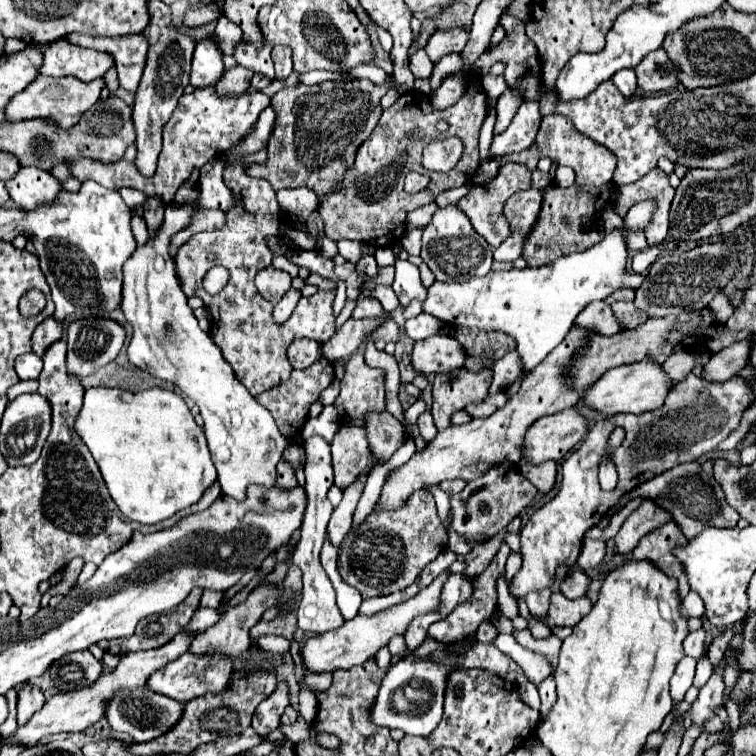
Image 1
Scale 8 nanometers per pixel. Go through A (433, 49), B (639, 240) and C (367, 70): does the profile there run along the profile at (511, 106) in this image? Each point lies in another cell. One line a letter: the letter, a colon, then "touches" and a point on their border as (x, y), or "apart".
A: apart
B: apart
C: apart

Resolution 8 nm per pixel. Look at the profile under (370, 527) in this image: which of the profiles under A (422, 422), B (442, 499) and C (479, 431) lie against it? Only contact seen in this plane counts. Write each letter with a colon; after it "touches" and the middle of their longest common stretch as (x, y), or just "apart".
A: apart
B: touches (436, 508)
C: touches (403, 503)

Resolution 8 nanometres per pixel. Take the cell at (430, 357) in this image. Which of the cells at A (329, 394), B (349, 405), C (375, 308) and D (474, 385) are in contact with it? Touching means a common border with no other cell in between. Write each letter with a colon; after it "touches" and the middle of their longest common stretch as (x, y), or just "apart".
A: apart
B: apart
C: apart
D: touches (449, 371)

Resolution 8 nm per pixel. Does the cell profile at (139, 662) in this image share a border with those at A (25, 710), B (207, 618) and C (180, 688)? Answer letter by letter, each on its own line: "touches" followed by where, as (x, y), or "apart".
A: touches (33, 715)
B: touches (189, 631)
C: touches (164, 666)

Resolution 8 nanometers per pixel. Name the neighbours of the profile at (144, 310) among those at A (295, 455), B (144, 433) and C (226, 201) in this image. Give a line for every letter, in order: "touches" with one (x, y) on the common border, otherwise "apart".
A: touches (285, 451)
B: touches (215, 468)
C: touches (198, 204)

